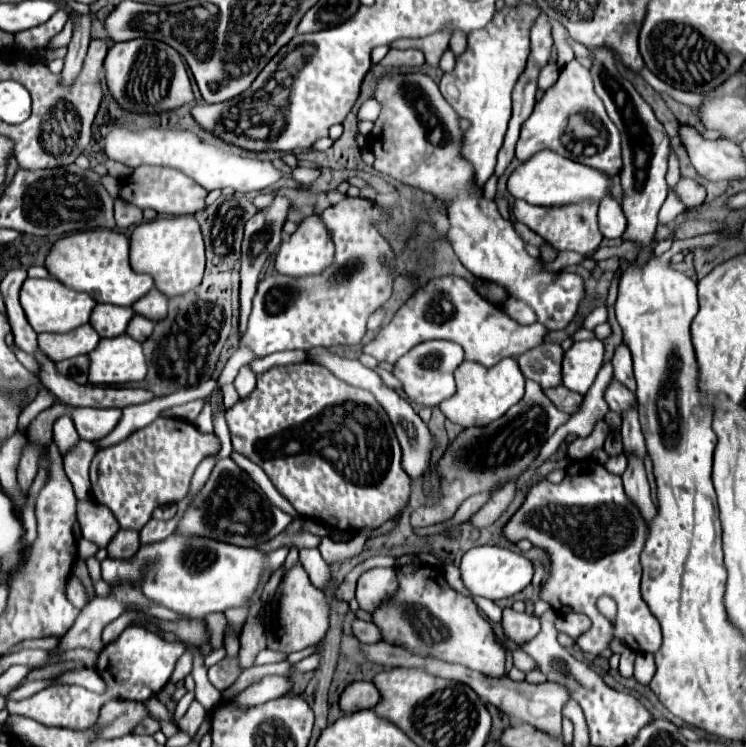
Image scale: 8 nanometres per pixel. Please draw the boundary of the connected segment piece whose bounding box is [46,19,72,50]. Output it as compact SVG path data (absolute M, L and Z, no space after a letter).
M68 19L64 31L60 31L60 33L46 45L46 49L55 50L60 47L65 47L65 45L70 43L70 39L72 39L72 19Z

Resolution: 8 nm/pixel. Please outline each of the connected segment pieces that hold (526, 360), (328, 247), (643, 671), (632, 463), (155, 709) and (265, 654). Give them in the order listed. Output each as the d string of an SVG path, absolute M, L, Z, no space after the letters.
M542 343L518 357L524 377L534 379L542 389L552 389L562 383L562 357L564 351L556 343Z
M318 215L304 219L296 233L284 241L276 255L276 271L288 277L308 277L326 271L334 263L334 243Z
M638 653L636 669L634 669L636 681L642 683L642 685L648 685L652 681L652 677L654 677L654 671L656 671L656 665L654 665L652 653Z
M628 455L628 469L624 471L622 481L624 481L624 491L626 491L628 499L638 507L642 519L646 521L646 525L650 529L652 519L656 517L658 509L654 507L654 503L650 499L650 485L648 485L646 471L644 471L644 465L640 459Z
M156 696L151 697L148 701L144 702L144 705L148 707L150 713L162 720L172 722L174 713L168 710L168 708L163 705Z
M264 649L260 651L260 655L256 657L256 665L266 665L266 663L278 663L278 661L284 661L286 655L282 653L276 653L276 651L270 651L270 649Z

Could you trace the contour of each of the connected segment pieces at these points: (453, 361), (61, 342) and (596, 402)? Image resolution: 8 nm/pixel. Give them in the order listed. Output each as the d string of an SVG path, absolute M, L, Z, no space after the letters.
M424 341L398 359L394 375L402 381L410 401L424 407L436 407L456 393L454 371L464 361L464 349L452 341Z
M90 323L68 333L40 333L38 349L52 361L70 359L76 355L88 355L96 349L100 337Z
M606 361L604 367L602 367L602 371L598 373L594 385L592 385L590 391L586 393L580 411L574 413L574 415L570 417L570 421L568 421L566 425L562 425L562 427L552 435L552 439L542 447L542 453L538 455L538 461L536 461L534 467L542 465L550 455L554 455L556 449L562 445L562 439L564 439L566 435L574 433L574 435L578 435L578 437L586 437L586 435L590 435L590 433L594 431L596 423L602 421L602 419L606 417L606 413L608 413L608 405L606 405L606 401L604 401L604 393L606 393L606 389L608 389L610 381L612 381L612 365L610 365L610 361Z

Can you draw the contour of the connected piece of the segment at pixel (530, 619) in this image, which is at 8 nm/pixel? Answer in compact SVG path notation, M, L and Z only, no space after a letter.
M504 609L502 627L504 627L506 637L510 641L514 641L516 645L520 645L524 641L530 641L534 635L538 635L540 617L528 615L528 613L518 613L514 609Z

